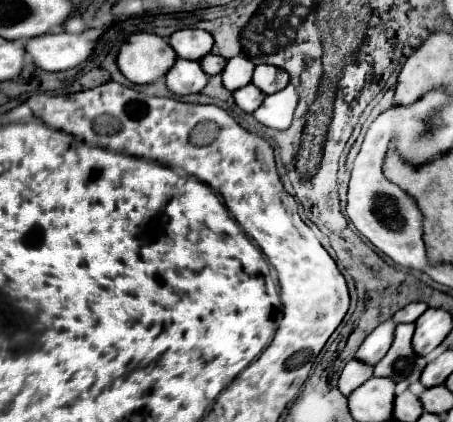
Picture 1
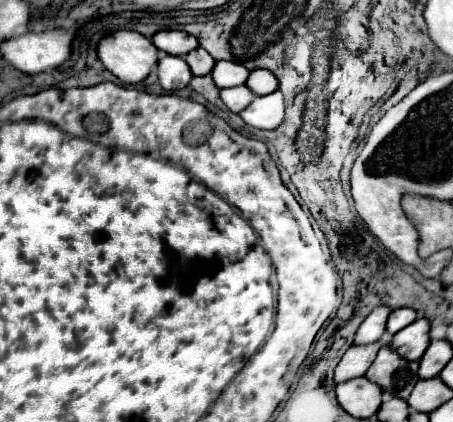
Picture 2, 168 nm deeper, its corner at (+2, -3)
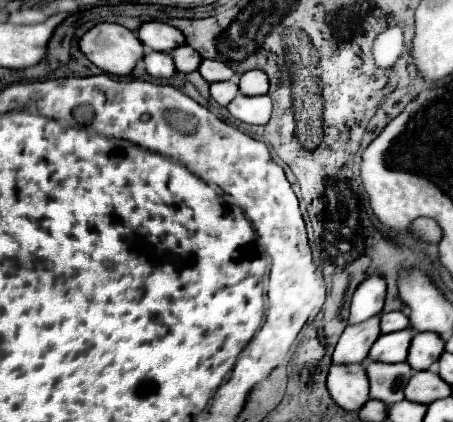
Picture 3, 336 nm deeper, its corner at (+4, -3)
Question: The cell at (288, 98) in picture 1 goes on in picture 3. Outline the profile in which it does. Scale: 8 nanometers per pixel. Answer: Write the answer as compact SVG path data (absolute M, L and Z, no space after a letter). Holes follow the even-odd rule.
M237 94L229 104L227 110L233 118L247 122L247 124L267 124L271 116L271 98L265 96L243 96Z

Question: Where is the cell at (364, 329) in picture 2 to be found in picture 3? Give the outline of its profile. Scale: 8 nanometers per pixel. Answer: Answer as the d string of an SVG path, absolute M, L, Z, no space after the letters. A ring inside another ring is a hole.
M369 274L353 292L349 304L349 324L359 324L383 310L385 280L381 274Z

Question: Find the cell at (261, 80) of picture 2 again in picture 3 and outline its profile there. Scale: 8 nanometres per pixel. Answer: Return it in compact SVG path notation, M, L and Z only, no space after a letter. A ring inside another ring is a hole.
M249 70L239 80L239 92L245 96L267 94L267 90L269 90L269 78L261 70Z

